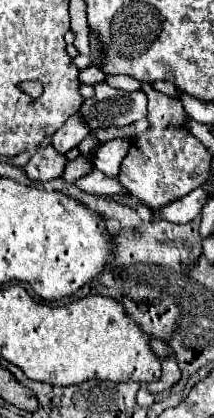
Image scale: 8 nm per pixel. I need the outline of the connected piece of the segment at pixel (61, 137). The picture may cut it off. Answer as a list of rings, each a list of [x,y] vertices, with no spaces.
[[[79,113],[71,115],[71,119],[67,119],[67,123],[63,123],[63,127],[53,135],[53,147],[61,153],[67,153],[69,149],[77,147],[87,135],[91,133],[91,129],[87,127],[87,123],[83,123],[83,119],[79,119]]]

